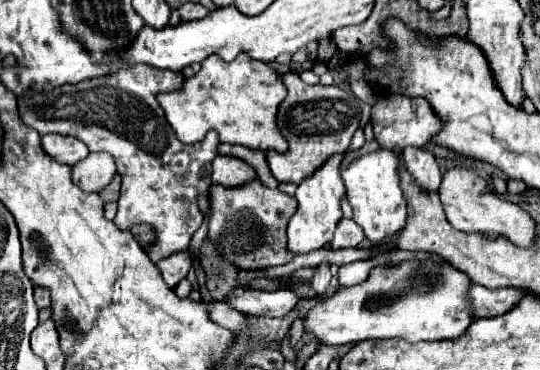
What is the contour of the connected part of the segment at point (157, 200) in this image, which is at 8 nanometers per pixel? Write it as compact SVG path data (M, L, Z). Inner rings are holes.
M140 64L138 68L130 68L130 72L118 72L118 76L82 80L74 86L66 84L54 88L54 92L36 94L18 102L20 118L42 136L46 132L72 134L88 144L90 152L108 152L114 156L122 176L114 224L120 230L130 230L136 224L152 226L154 240L148 244L146 254L154 264L166 256L188 250L190 238L204 220L198 196L208 192L212 184L206 164L218 156L220 146L214 132L202 142L184 144L166 124L157 95L179 90L182 82L184 76L180 72L162 72L160 68Z

